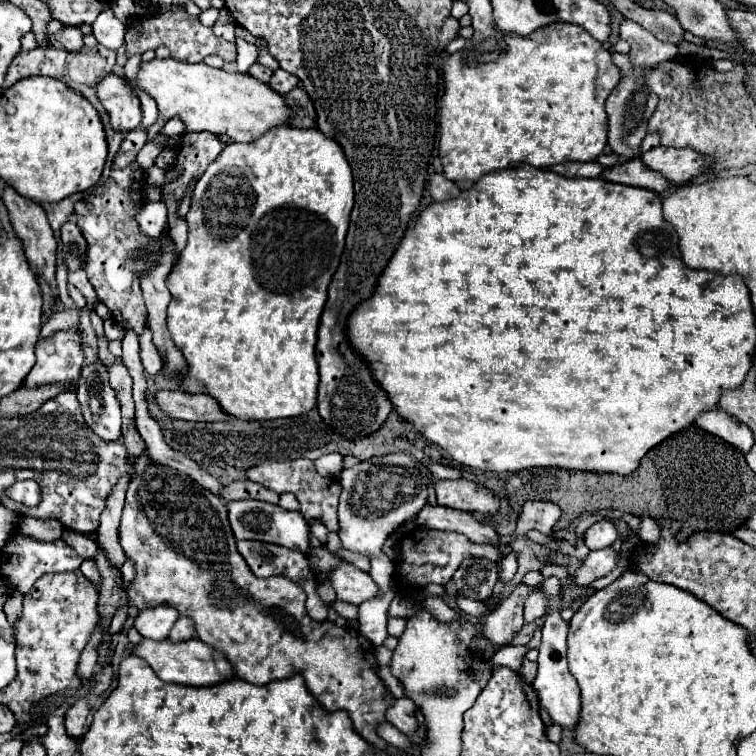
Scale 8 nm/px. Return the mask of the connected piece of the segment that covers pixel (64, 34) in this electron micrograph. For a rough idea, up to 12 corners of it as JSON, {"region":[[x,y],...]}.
{"region":[[64,27],[54,37],[66,51],[82,49],[78,27]]}

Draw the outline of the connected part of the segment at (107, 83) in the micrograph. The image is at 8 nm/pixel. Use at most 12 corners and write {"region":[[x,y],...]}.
{"region":[[120,75],[96,87],[114,131],[142,119],[140,101]]}

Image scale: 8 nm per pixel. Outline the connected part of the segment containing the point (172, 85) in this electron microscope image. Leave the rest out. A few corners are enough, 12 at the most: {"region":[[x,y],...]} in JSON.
{"region":[[142,61],[158,105],[148,129],[254,141],[288,121],[284,97],[248,73]]}

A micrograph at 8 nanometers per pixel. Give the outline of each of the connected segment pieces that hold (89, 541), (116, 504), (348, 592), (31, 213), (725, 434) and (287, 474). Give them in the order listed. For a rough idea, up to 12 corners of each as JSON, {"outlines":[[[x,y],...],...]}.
{"outlines":[[[64,531],[60,539],[82,559],[96,559],[96,543],[78,531]],[[124,473],[106,497],[96,543],[112,567],[126,557],[118,547],[118,523],[132,473]],[[342,563],[330,573],[338,599],[360,605],[380,595],[372,577]],[[4,191],[30,269],[56,287],[56,239],[44,209]],[[724,409],[698,415],[696,425],[748,453],[752,431]],[[308,459],[262,461],[246,477],[294,493],[304,519],[338,531],[334,477]]]}

